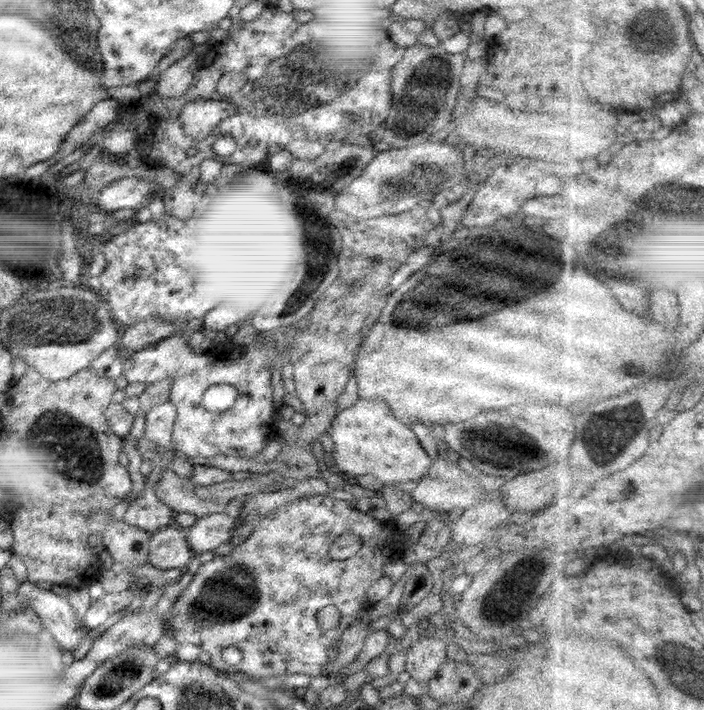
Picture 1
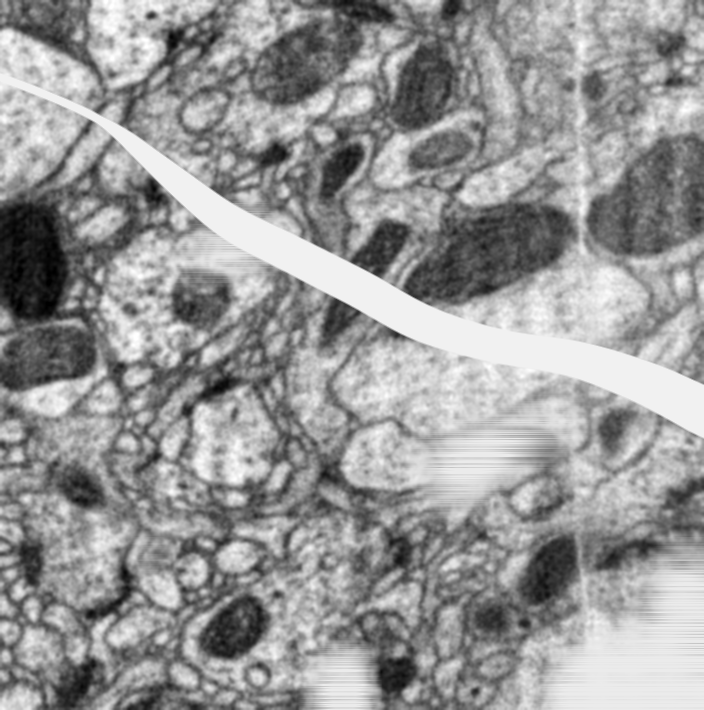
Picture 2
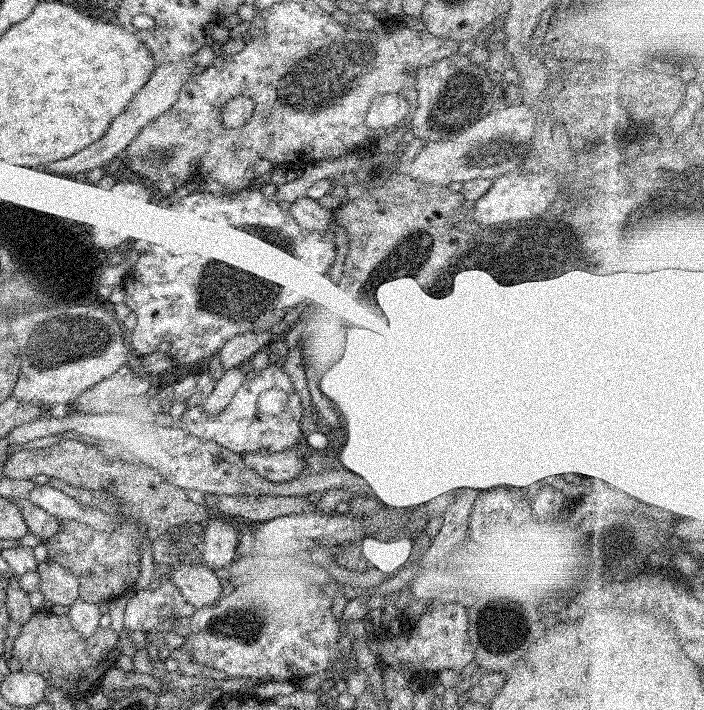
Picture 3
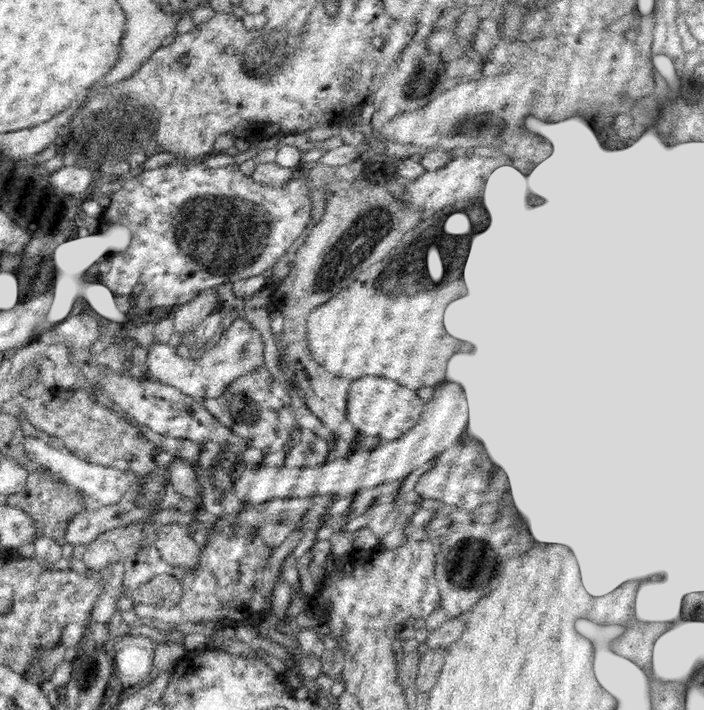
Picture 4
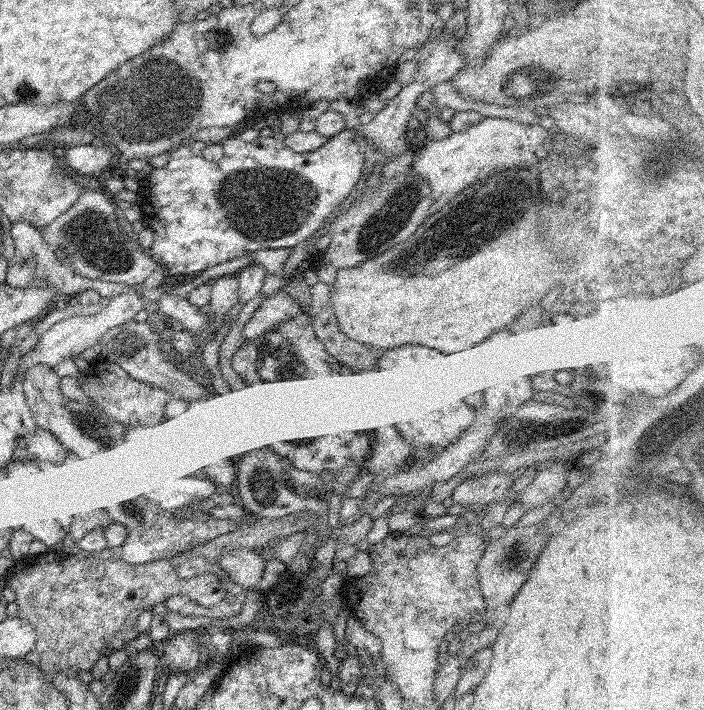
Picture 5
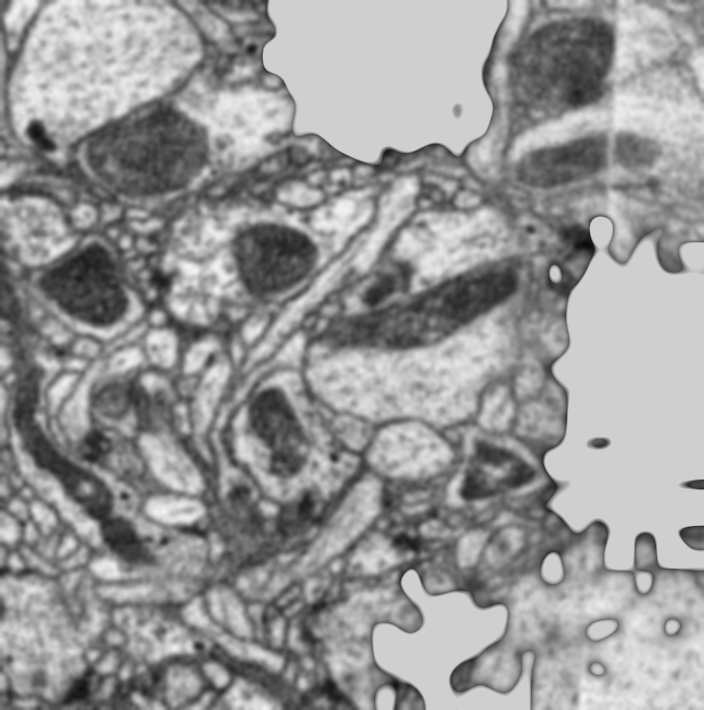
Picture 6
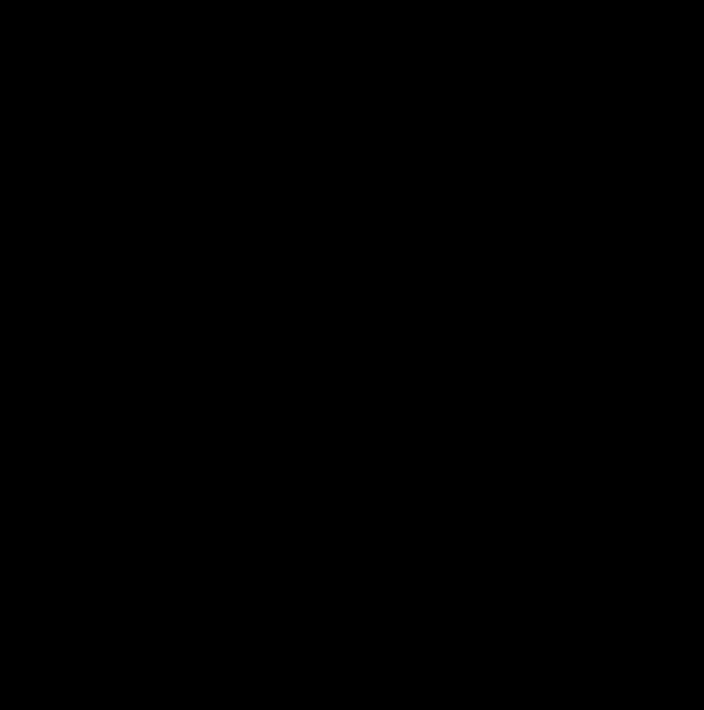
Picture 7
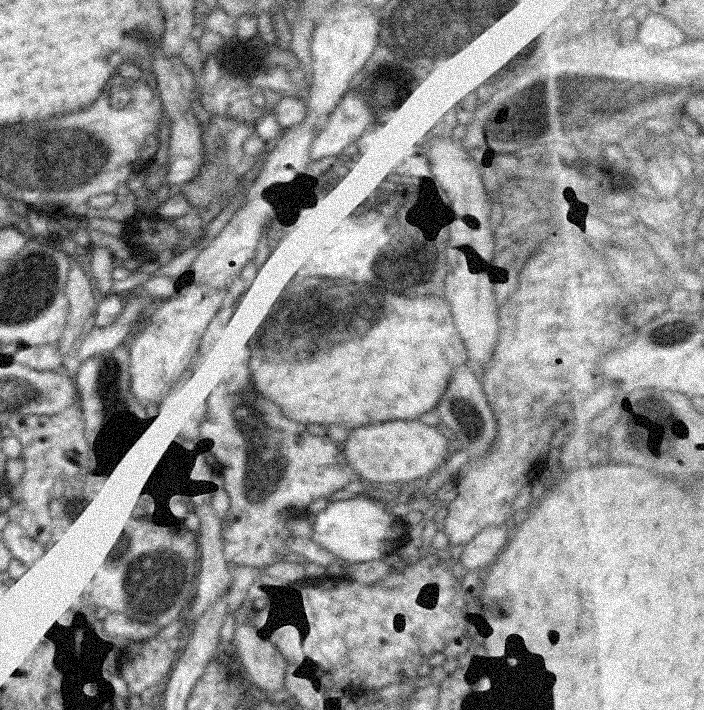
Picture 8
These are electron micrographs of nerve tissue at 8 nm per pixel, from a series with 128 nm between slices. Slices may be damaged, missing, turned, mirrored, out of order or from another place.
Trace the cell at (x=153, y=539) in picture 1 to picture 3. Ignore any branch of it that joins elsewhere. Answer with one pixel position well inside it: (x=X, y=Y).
(x=222, y=537)

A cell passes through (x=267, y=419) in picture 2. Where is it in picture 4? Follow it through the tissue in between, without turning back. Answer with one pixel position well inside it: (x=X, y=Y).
(x=206, y=378)

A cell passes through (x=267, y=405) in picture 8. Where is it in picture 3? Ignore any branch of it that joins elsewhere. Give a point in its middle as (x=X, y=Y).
(x=281, y=468)

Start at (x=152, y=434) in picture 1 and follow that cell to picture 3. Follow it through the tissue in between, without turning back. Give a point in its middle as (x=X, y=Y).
(x=234, y=380)

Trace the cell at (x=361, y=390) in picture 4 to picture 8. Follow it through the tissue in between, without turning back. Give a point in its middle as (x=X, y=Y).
(x=396, y=452)

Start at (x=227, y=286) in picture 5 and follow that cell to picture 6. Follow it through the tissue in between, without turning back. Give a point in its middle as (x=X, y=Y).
(x=212, y=387)

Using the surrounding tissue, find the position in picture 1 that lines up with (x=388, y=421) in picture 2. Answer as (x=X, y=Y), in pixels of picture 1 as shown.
(x=379, y=410)

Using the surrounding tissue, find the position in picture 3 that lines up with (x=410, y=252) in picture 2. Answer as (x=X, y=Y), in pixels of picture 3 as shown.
(x=435, y=262)

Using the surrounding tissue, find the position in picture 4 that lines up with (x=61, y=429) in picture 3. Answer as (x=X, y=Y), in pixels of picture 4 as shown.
(x=31, y=371)

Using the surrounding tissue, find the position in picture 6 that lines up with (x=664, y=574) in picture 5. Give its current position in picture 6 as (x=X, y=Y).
(x=637, y=630)

